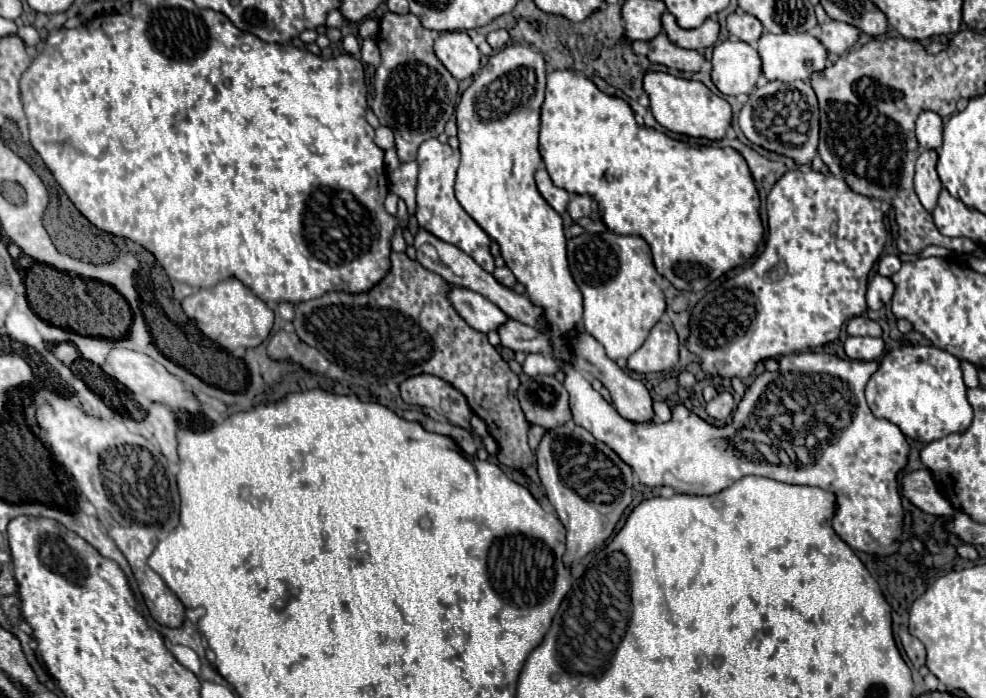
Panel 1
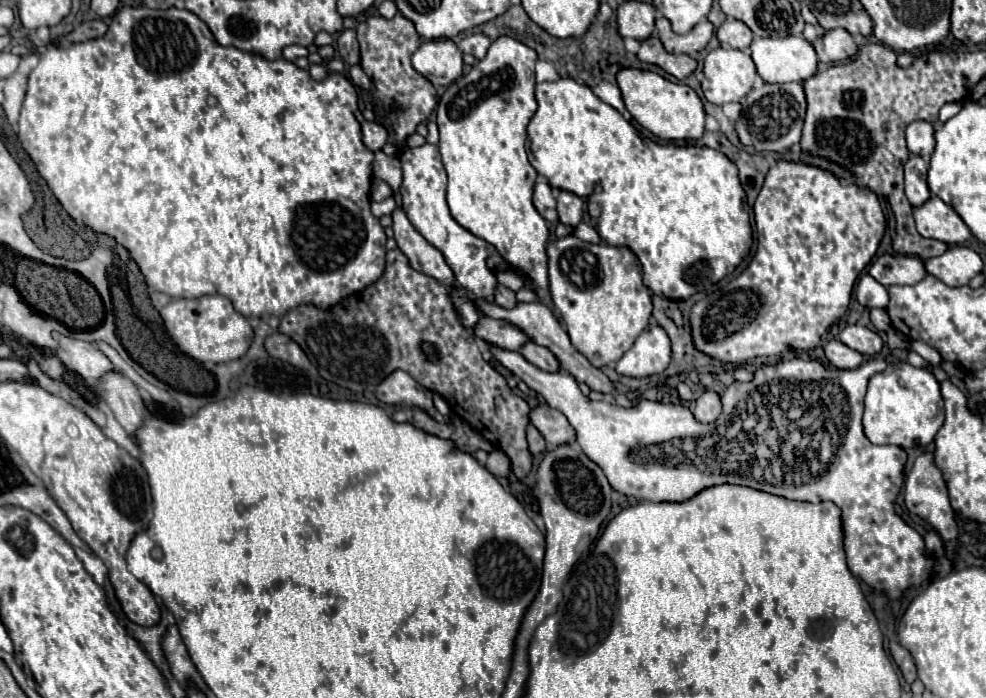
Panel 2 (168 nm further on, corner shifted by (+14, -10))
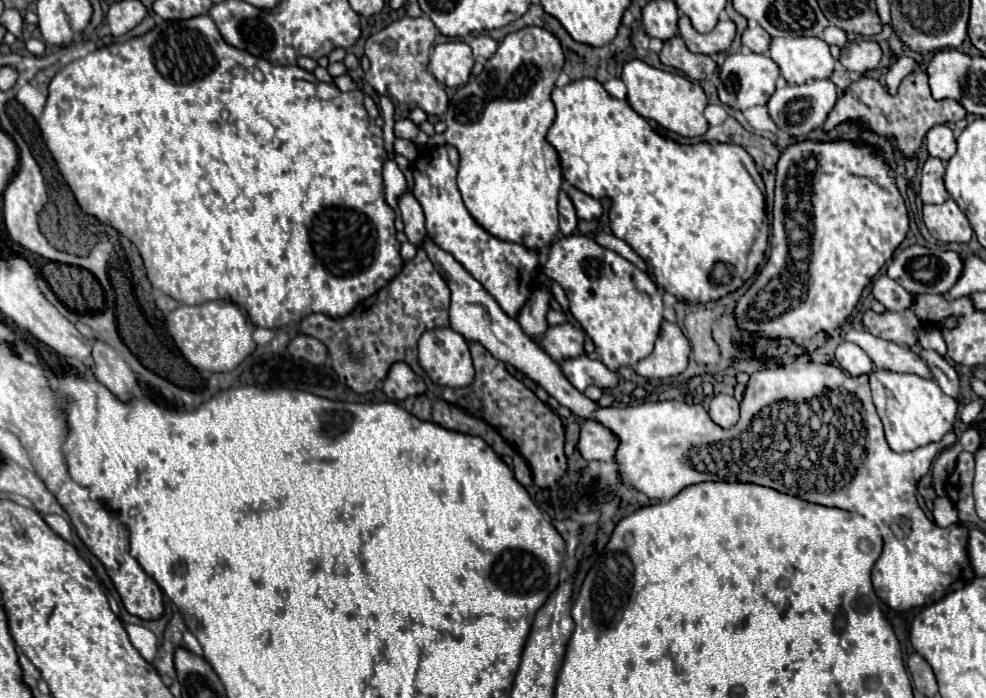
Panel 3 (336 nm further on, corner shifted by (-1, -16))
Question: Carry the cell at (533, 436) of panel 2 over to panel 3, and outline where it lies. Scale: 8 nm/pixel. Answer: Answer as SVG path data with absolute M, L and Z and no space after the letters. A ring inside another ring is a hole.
M578 422L566 424L566 448L564 448L564 450L566 450L566 454L568 454L568 456L576 450L578 436L580 436L580 424L578 424Z

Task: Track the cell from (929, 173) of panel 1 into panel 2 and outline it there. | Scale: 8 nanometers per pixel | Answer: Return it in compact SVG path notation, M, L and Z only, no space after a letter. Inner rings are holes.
M909 156L905 164L905 196L913 208L925 204L931 196L927 188L927 164L921 156Z

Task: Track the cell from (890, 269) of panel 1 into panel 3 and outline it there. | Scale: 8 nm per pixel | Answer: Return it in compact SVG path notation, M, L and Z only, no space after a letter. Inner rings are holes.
M912 244L892 258L886 272L890 272L888 276L896 280L900 286L904 286L910 294L944 294L958 282L962 270L964 270L964 262L958 252L942 250L938 246Z

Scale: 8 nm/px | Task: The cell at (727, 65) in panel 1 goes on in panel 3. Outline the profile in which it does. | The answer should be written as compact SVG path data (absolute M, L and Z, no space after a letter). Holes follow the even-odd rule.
M754 52L730 54L730 56L726 56L726 60L720 68L720 76L718 76L720 100L724 104L728 104L730 108L736 108L736 110L748 110L752 106L766 104L776 90L778 76L780 76L778 64L766 54L754 54Z

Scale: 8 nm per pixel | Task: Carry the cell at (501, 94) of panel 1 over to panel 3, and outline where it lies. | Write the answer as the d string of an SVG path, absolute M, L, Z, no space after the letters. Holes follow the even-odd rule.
M528 26L524 30L508 34L500 42L498 50L484 62L484 70L476 78L472 78L466 86L458 88L456 94L452 96L452 100L448 104L448 110L446 110L446 126L448 126L448 130L443 134L434 134L429 137L427 142L430 148L435 148L439 144L452 144L452 146L458 148L458 152L460 152L458 190L462 194L462 200L464 200L468 212L474 216L474 220L484 230L488 230L492 236L496 236L500 240L508 240L508 242L520 242L520 244L526 244L528 248L546 248L546 246L550 246L556 240L556 234L558 234L558 192L560 192L560 186L562 186L562 166L560 166L560 158L558 158L556 148L552 144L548 144L548 140L546 140L546 132L548 132L548 128L552 126L552 122L556 118L556 110L554 110L554 104L550 100L550 92L554 88L554 82L556 82L562 66L564 66L564 50L562 50L562 44L560 44L560 40L558 40L558 36L554 32L538 28L538 26ZM526 34L534 36L532 50L524 48L524 36Z

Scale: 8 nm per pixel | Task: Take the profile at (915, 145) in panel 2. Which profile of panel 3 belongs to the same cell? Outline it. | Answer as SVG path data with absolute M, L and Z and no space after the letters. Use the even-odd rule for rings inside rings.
M944 124L934 126L926 134L926 146L928 146L930 156L936 156L942 162L948 162L956 154L956 138L954 138L954 132L948 126L944 126Z

